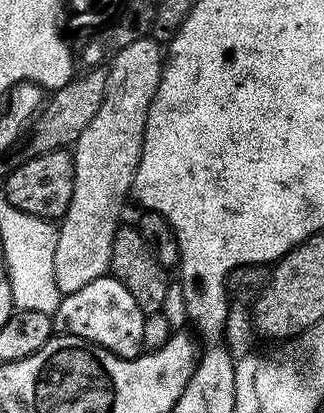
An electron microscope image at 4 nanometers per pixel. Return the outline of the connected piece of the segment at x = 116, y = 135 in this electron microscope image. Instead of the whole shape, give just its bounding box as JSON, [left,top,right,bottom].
[55,34,165,294]

